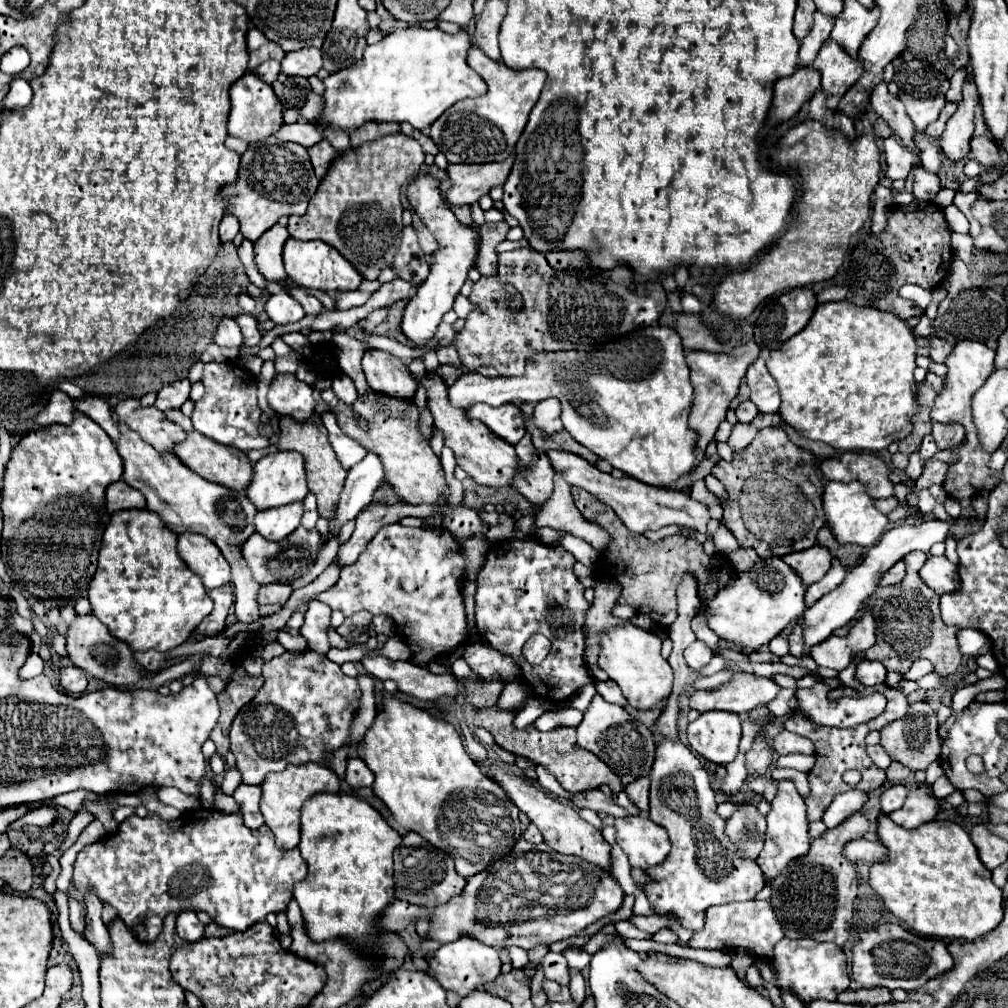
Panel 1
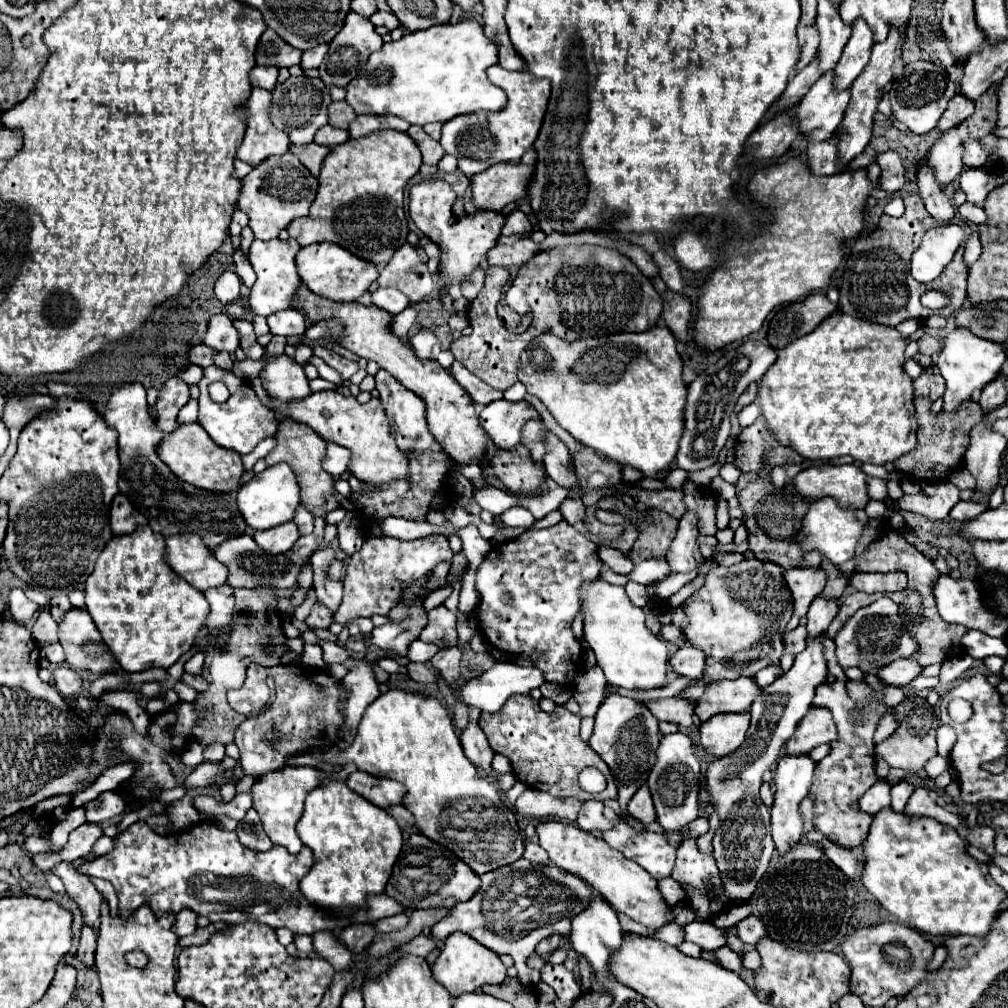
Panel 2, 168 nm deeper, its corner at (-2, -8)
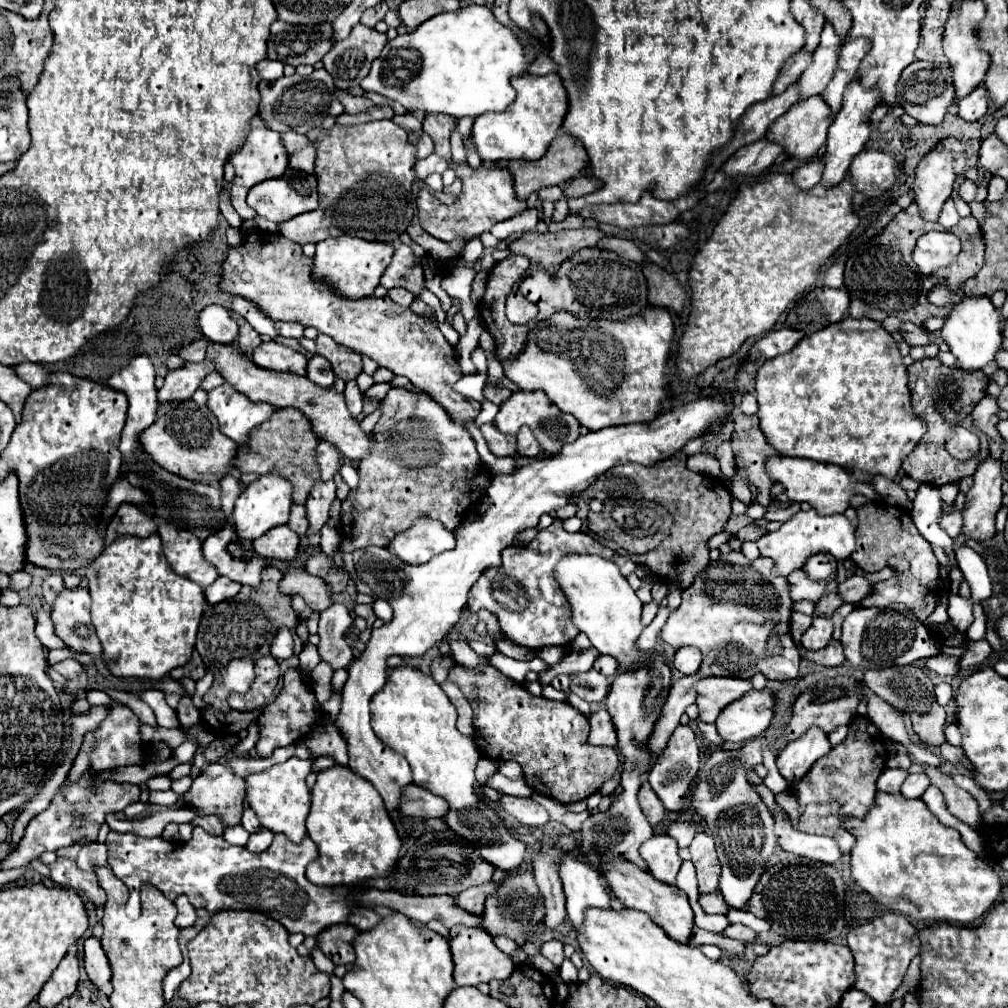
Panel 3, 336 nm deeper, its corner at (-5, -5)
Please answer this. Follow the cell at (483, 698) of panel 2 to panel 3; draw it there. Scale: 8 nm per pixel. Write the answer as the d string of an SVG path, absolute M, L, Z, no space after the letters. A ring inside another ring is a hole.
M587 649L587 651L569 651L559 663L555 665L549 665L547 671L539 673L539 683L541 685L547 685L551 683L557 675L561 673L567 673L567 675L575 675L575 673L583 673L583 671L589 671L593 667L593 661L599 657L599 651L593 651Z

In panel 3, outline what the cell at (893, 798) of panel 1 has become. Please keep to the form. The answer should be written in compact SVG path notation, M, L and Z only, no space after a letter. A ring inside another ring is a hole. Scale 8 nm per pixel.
M915 773L905 779L901 787L901 795L907 799L919 799L927 787L929 787L929 777L925 773Z

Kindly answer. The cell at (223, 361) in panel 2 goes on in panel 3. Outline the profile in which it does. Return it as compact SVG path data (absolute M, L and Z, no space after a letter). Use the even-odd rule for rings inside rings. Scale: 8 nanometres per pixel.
M205 359L200 363L187 363L181 369L169 371L164 379L163 387L157 393L159 403L191 399L195 389L199 389L201 379L209 375L209 371L212 370L214 370L214 363Z

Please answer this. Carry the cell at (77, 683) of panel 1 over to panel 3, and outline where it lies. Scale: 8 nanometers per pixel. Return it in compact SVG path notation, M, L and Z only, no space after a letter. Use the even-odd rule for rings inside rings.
M65 659L65 661L57 663L57 665L53 665L53 669L55 669L57 673L61 673L67 681L75 681L75 679L79 679L81 673L83 673L83 667L81 667L77 661L73 661L73 659Z

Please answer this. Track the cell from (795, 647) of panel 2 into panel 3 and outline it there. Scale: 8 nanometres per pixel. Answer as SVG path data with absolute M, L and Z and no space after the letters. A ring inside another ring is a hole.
M793 613L793 615L791 615L791 637L793 637L795 643L801 641L801 635L803 635L803 631L811 625L811 619L813 619L813 617L807 617L807 615L803 615L803 613Z

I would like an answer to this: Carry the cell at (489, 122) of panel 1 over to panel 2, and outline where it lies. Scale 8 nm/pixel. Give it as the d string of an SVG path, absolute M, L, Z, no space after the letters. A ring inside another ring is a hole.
M492 66L488 68L490 80L498 84L506 94L508 94L508 104L500 112L476 112L476 114L466 114L466 116L456 116L448 120L442 128L442 138L440 144L446 150L446 154L458 154L458 142L460 142L460 170L466 170L466 176L472 176L474 166L476 174L486 170L492 164L498 162L512 162L518 164L522 154L534 144L538 138L542 118L548 106L550 98L550 86L546 78L536 78L530 72L508 72L502 66ZM494 74L498 74L498 80L494 80Z

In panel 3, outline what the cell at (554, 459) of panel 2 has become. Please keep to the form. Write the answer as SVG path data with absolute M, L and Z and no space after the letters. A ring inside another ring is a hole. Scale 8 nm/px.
M515 391L507 401L503 401L499 405L499 411L497 411L493 423L505 435L515 435L521 425L527 425L529 429L535 431L535 437L539 445L541 445L541 449L547 451L547 453L557 453L563 445L573 443L579 437L579 423L577 423L577 419L573 415L561 413L547 399L547 395L543 395L539 391L531 391L531 393L527 393L527 391Z

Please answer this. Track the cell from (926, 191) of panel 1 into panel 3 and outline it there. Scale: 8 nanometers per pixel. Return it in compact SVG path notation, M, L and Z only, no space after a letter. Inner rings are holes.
M947 199L947 203L943 205L943 211L941 211L941 215L939 215L939 223L941 223L945 229L949 229L949 227L957 225L959 219L961 219L961 217L959 217L959 213L957 213L957 209L955 209L953 199Z

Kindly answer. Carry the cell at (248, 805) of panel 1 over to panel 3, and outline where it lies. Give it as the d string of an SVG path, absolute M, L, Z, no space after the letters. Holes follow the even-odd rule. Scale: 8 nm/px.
M261 827L259 831L251 833L251 837L249 837L249 841L247 841L245 847L249 851L253 851L253 853L261 853L261 851L265 851L271 845L271 841L273 841L273 833L269 829Z

